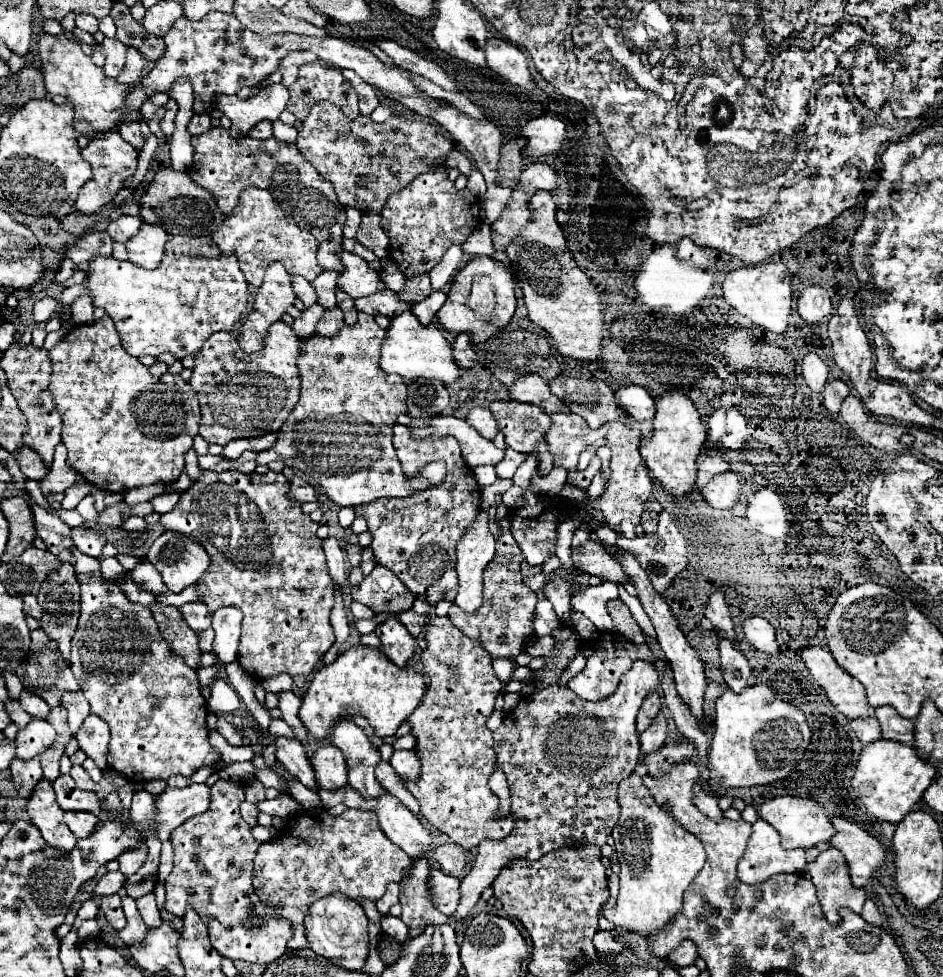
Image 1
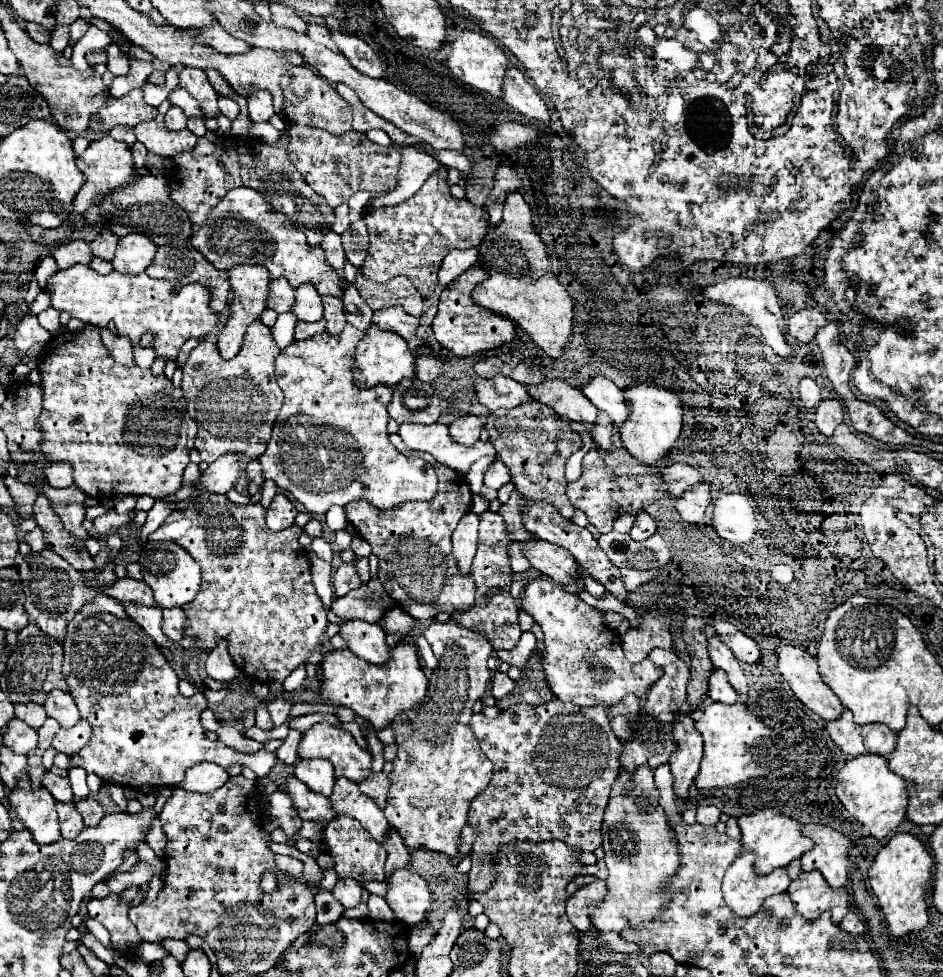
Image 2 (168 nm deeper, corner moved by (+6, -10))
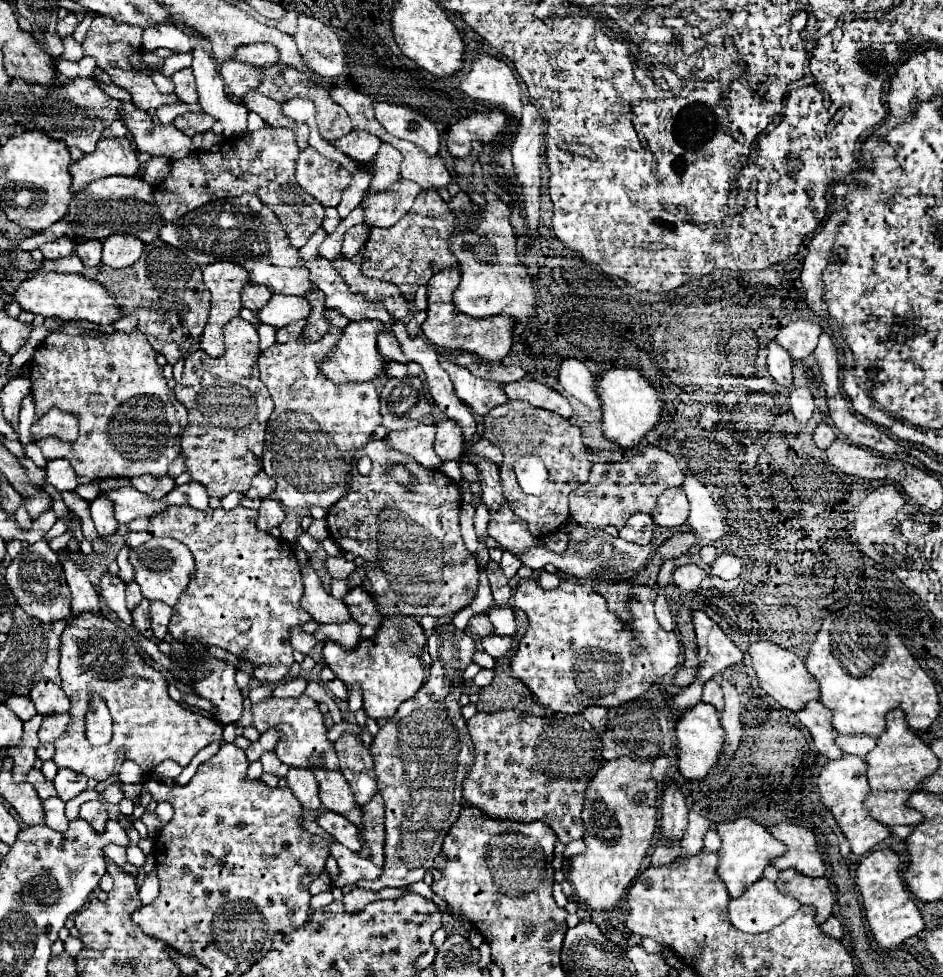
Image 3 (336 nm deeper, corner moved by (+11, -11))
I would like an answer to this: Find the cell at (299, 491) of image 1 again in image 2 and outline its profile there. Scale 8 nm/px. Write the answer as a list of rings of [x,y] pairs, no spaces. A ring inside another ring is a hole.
[[[278,493],[270,507],[268,507],[268,513],[266,513],[266,525],[270,531],[282,531],[286,527],[292,527],[294,525],[294,517],[296,517],[296,507],[294,503],[284,497],[282,493]]]

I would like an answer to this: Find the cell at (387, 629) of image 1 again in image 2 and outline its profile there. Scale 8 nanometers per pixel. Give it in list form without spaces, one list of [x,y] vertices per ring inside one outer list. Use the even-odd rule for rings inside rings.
[[[344,621],[340,625],[342,639],[352,653],[368,663],[386,663],[390,659],[390,647],[386,645],[386,633],[378,623]]]

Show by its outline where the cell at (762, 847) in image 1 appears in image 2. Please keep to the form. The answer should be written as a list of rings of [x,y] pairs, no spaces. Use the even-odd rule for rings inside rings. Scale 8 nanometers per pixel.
[[[742,853],[728,867],[722,883],[726,905],[740,917],[752,917],[760,911],[766,897],[784,893],[790,885],[786,869],[774,869],[768,875],[754,873],[752,853]]]

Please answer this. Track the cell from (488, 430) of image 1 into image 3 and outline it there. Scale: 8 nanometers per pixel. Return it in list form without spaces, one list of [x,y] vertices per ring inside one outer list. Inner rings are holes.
[[[441,420],[437,424],[435,450],[443,460],[459,460],[463,450],[463,428],[455,420]]]

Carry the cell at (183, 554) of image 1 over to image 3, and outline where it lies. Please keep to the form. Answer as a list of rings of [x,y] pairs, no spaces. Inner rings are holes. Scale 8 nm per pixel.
[[[153,538],[143,546],[137,546],[129,552],[129,560],[135,568],[135,582],[141,586],[141,592],[147,600],[161,600],[169,606],[175,606],[179,596],[187,590],[191,582],[191,572],[195,562],[185,544],[173,538]]]

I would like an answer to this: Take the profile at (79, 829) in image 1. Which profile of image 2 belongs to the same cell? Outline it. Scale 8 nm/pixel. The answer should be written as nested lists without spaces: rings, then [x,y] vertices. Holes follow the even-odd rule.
[[[56,803],[56,811],[58,811],[58,819],[60,819],[62,837],[74,839],[80,833],[80,829],[84,827],[82,815],[76,811],[74,803]]]

